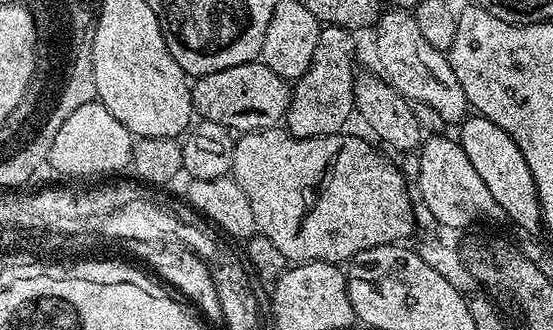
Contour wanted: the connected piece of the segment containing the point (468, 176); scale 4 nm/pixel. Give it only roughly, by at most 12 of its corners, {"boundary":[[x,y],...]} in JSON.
{"boundary":[[458,140],[420,144],[417,193],[449,229],[500,214]]}

